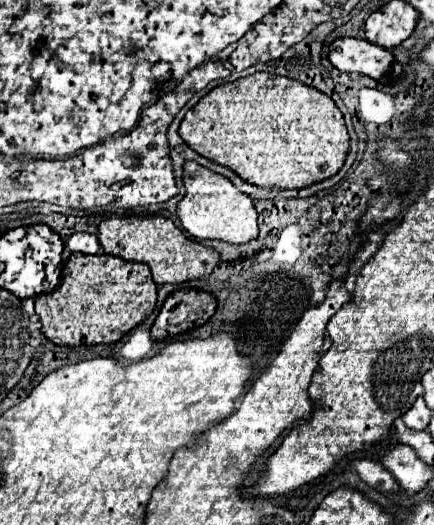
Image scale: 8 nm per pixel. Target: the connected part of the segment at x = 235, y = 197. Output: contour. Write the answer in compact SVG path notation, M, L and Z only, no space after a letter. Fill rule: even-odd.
M187 160L183 166L185 196L177 204L177 216L181 226L199 240L223 240L229 244L245 244L257 238L257 210L251 196L243 194L229 178Z

